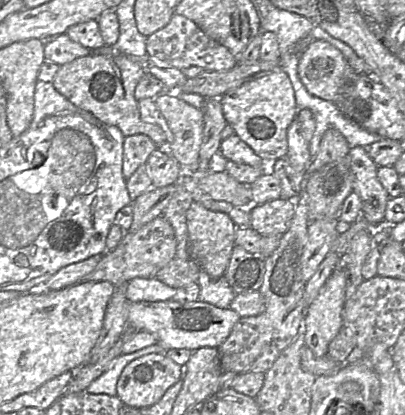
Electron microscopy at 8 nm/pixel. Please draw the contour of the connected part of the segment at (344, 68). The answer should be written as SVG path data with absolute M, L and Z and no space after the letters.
M312 40L298 63L298 75L307 91L330 102L347 82L351 71L341 51L323 40Z

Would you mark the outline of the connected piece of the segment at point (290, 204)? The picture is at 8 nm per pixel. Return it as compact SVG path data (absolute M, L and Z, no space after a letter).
M282 198L254 205L249 209L250 227L262 236L282 236L290 226L294 210L294 201Z

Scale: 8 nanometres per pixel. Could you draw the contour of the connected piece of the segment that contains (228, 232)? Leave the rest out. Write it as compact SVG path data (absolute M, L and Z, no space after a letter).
M193 202L188 208L186 224L190 257L212 279L221 278L228 267L232 249L235 246L234 239L237 226L227 214L208 210L197 202Z

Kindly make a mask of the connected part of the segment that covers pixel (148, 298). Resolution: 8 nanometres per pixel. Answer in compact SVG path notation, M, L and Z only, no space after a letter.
M137 277L126 284L125 294L131 302L163 302L172 300L176 290L156 278Z

